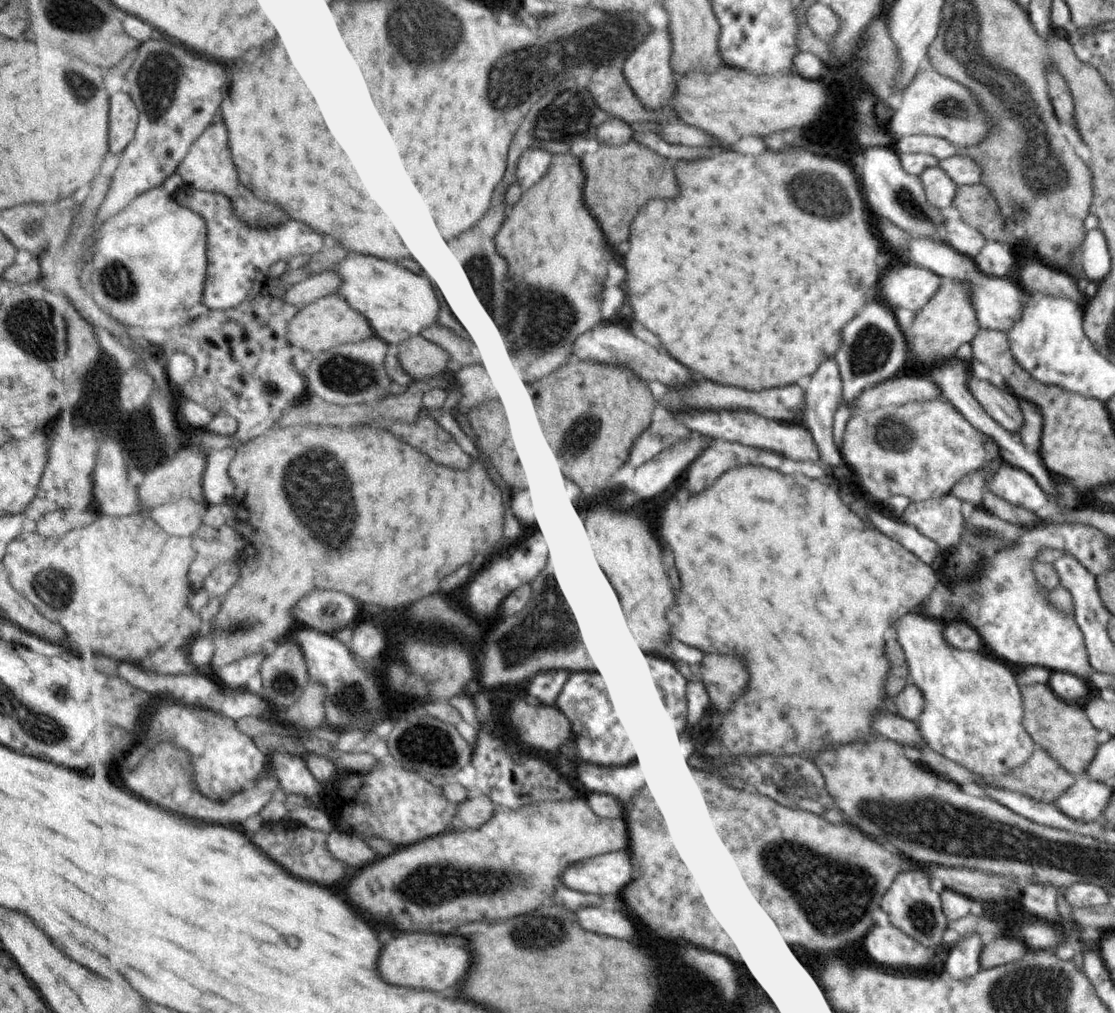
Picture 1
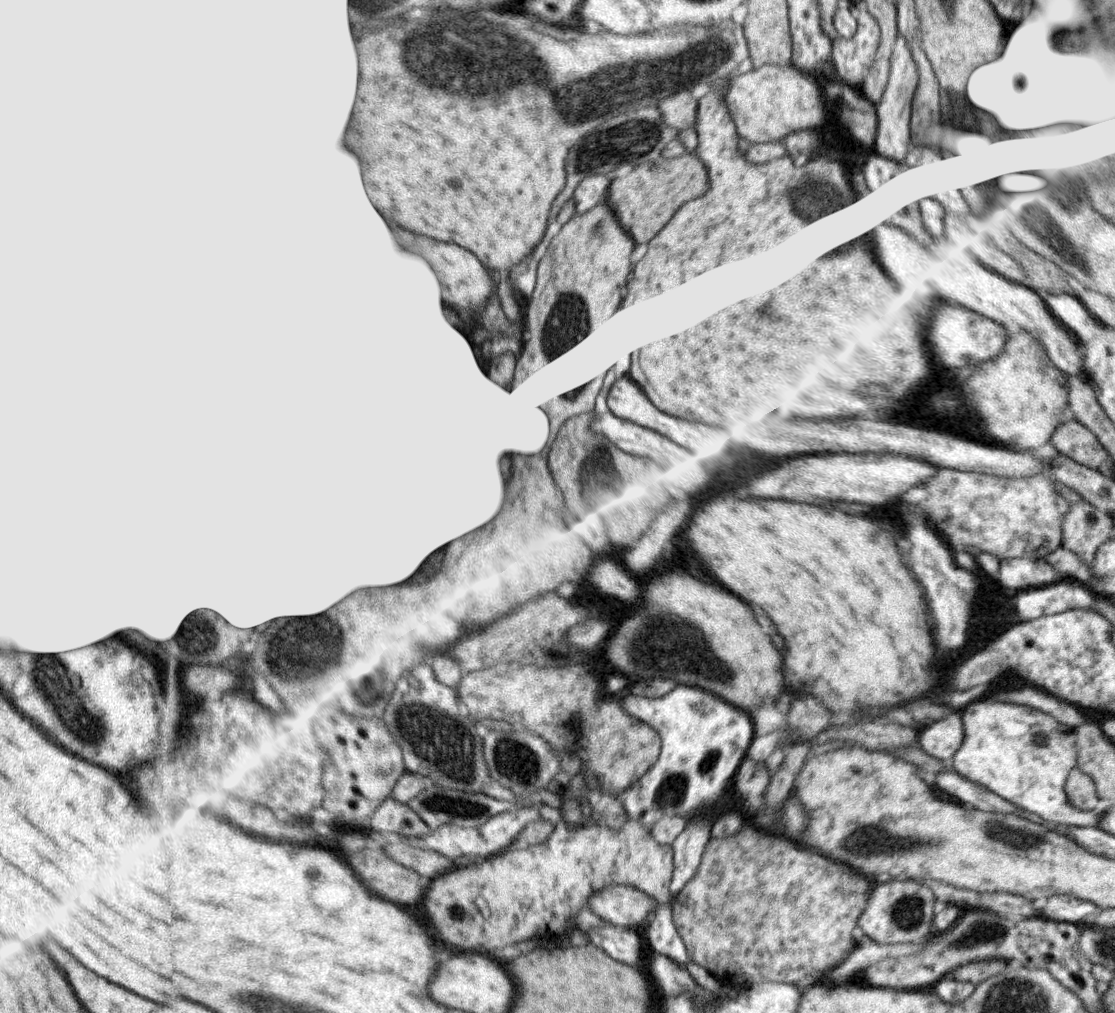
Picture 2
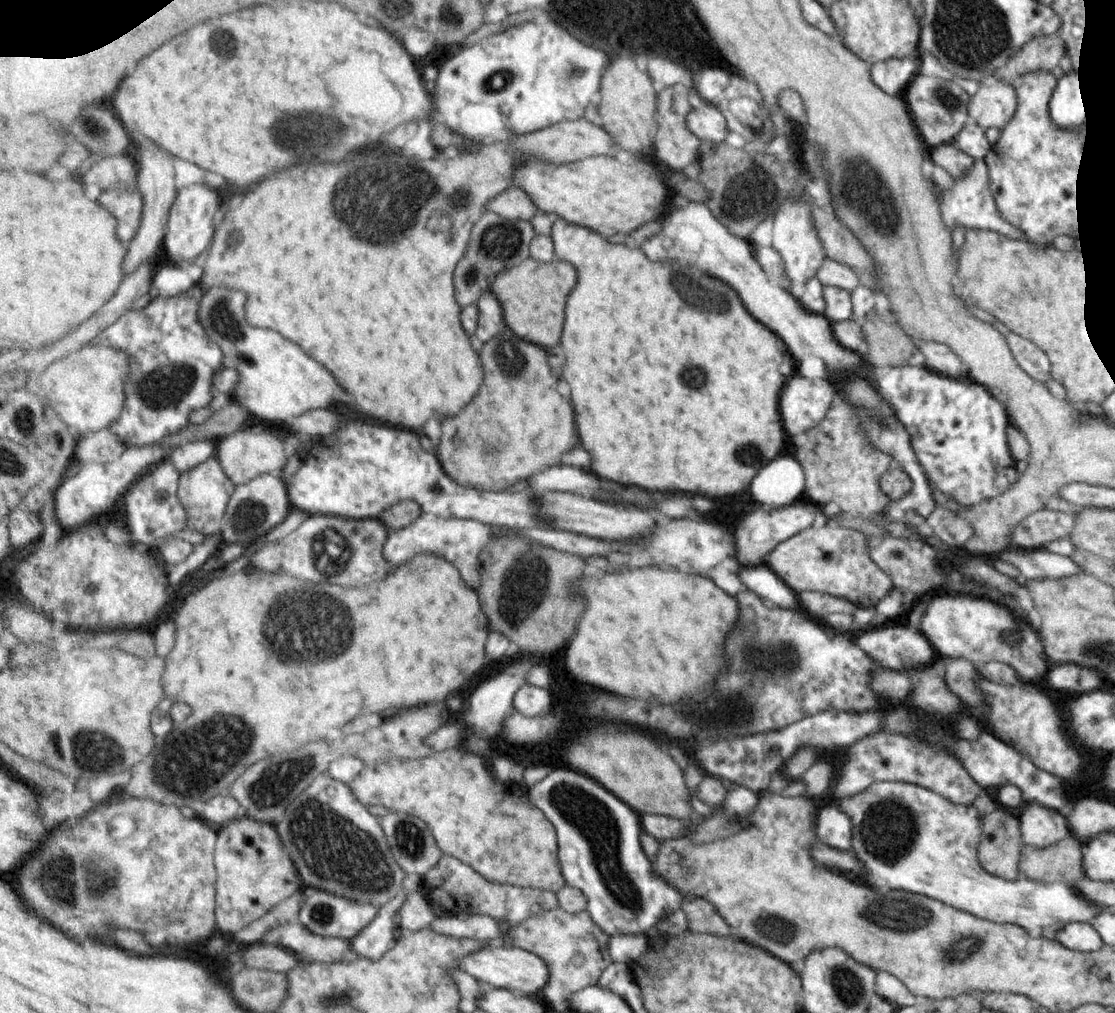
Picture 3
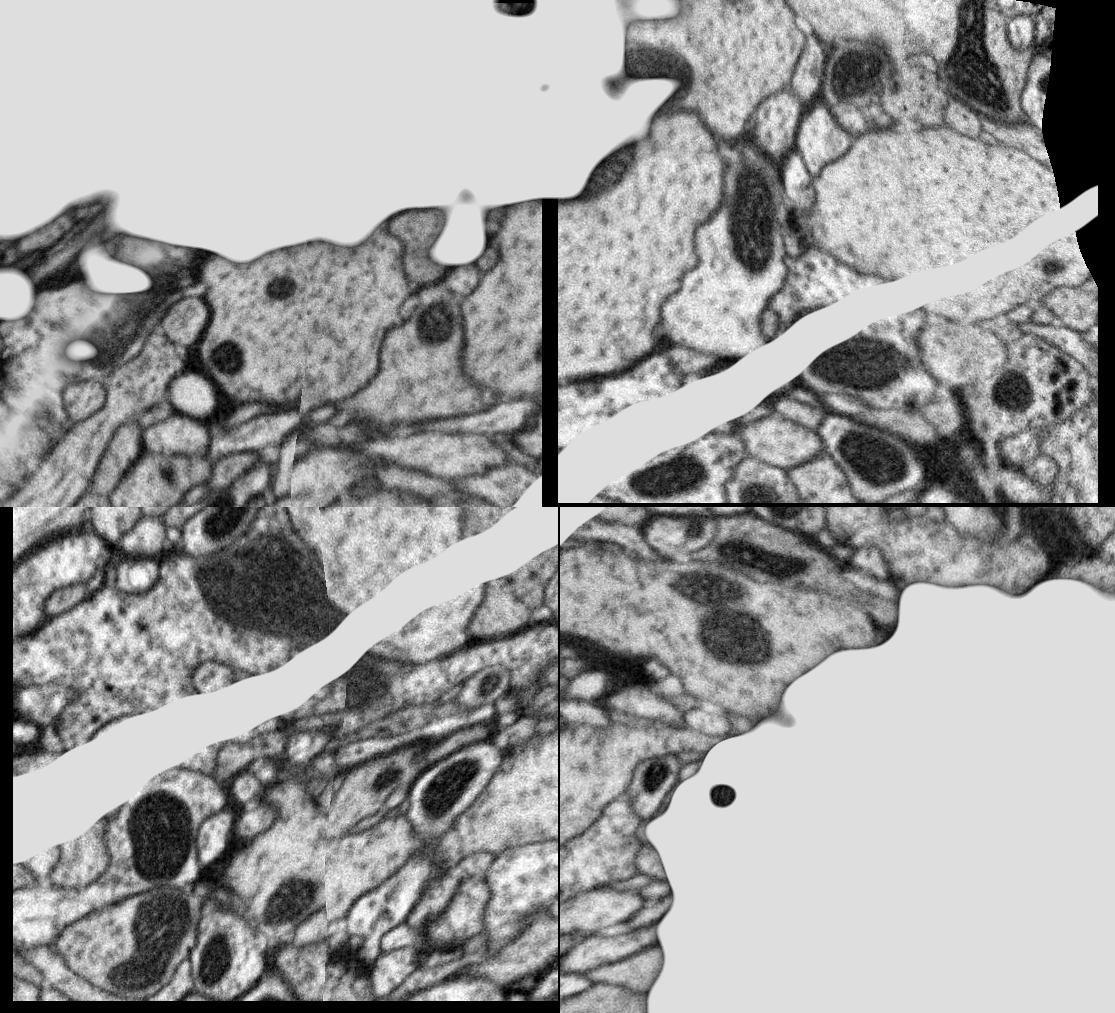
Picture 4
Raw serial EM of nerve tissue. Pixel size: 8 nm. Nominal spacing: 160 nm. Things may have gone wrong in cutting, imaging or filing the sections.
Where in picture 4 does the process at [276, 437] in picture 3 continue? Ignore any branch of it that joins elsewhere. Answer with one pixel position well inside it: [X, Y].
[776, 443]

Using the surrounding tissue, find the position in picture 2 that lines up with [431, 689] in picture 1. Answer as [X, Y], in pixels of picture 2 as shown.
[521, 708]

